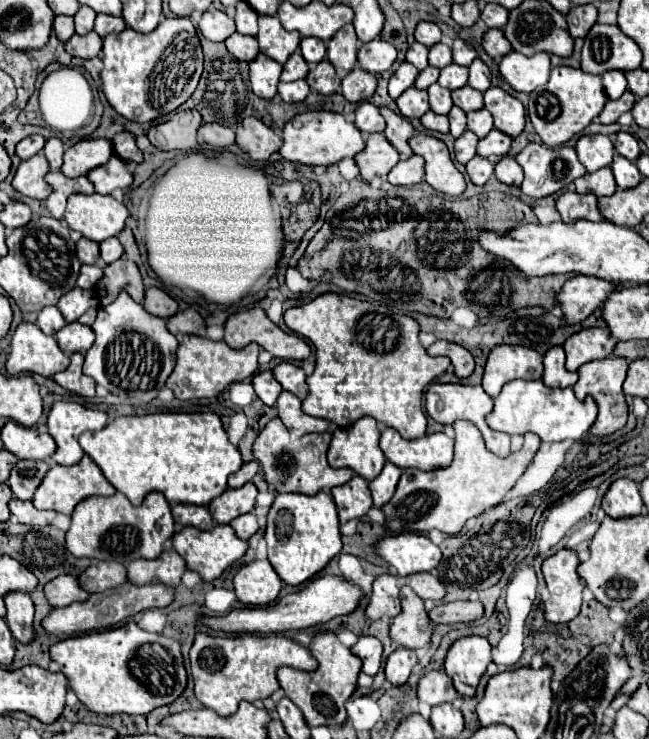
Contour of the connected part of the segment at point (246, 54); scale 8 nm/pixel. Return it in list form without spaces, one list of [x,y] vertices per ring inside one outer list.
[[[234,32],[232,36],[226,38],[226,48],[230,50],[230,54],[238,60],[246,60],[250,62],[252,58],[256,58],[258,54],[258,42],[254,36],[244,36]]]

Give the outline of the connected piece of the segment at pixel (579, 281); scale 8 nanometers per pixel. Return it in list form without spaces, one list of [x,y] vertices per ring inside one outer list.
[[[576,274],[562,286],[562,290],[558,294],[558,302],[562,304],[564,320],[568,324],[576,324],[576,322],[584,320],[596,308],[600,308],[606,302],[606,298],[612,292],[616,292],[618,288],[620,286],[606,282],[604,278]]]

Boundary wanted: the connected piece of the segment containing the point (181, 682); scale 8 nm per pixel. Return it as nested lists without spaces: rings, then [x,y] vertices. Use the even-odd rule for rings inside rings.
[[[126,622],[118,628],[60,640],[50,648],[50,656],[60,666],[60,672],[68,678],[68,684],[76,692],[78,700],[88,710],[98,714],[148,714],[158,706],[174,702],[186,688],[186,670],[182,664],[180,644],[172,638],[150,634],[138,628],[136,622]]]

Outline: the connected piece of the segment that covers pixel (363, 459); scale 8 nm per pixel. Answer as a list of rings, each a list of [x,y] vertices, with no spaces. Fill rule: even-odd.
[[[362,416],[348,428],[336,426],[328,448],[328,462],[334,468],[348,466],[370,482],[386,464],[386,456],[382,454],[378,440],[380,428],[372,416]]]

